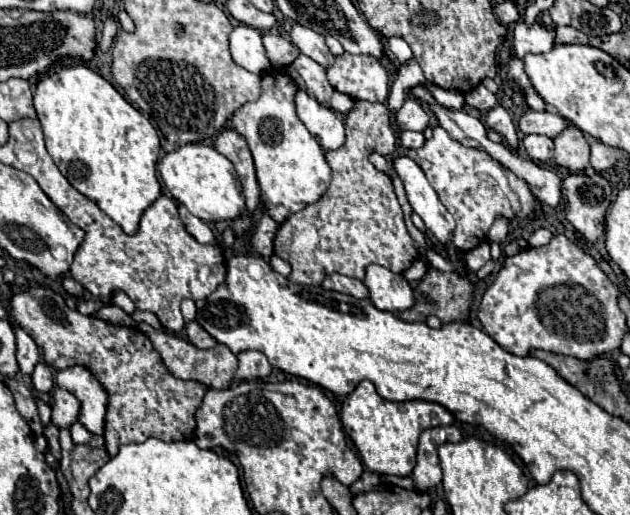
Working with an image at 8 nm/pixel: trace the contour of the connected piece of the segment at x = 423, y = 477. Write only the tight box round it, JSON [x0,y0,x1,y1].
[413,425,463,491]

